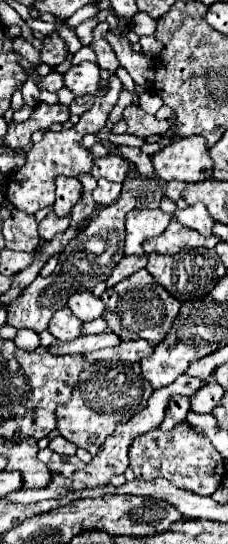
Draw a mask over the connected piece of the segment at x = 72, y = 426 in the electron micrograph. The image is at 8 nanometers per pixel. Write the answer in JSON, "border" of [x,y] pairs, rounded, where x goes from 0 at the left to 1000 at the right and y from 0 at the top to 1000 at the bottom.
{"border":[[[513,662],[434,665],[390,680],[355,684],[346,695],[355,699],[320,713],[311,735],[285,746],[250,750],[250,790],[338,824],[373,824],[390,835],[425,835],[434,820],[531,772],[566,772],[583,761],[636,750],[671,713],[618,691],[610,669],[548,669]]]}

